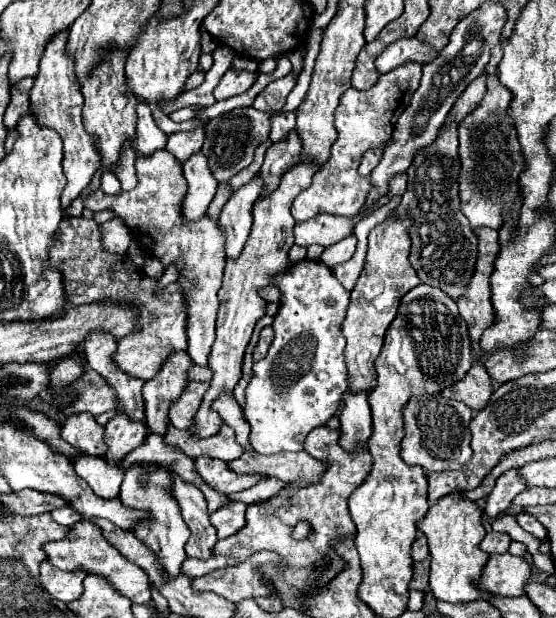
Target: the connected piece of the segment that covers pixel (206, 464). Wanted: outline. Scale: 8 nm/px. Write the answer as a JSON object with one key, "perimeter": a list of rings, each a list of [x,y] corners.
{"perimeter":[[[198,457],[196,469],[208,485],[212,485],[216,491],[222,491],[226,495],[250,489],[262,479],[262,477],[252,477],[252,475],[240,477],[240,475],[232,473],[232,469],[228,469],[228,463],[220,461],[220,459],[212,459],[212,457]]]}

